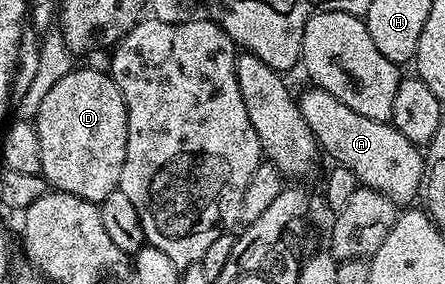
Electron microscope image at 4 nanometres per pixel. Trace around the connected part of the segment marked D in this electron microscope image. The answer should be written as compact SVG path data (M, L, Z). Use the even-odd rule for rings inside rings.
M73 68L46 94L33 121L41 140L41 173L47 179L48 187L96 204L119 189L121 164L125 164L127 147L127 109L110 73Z

